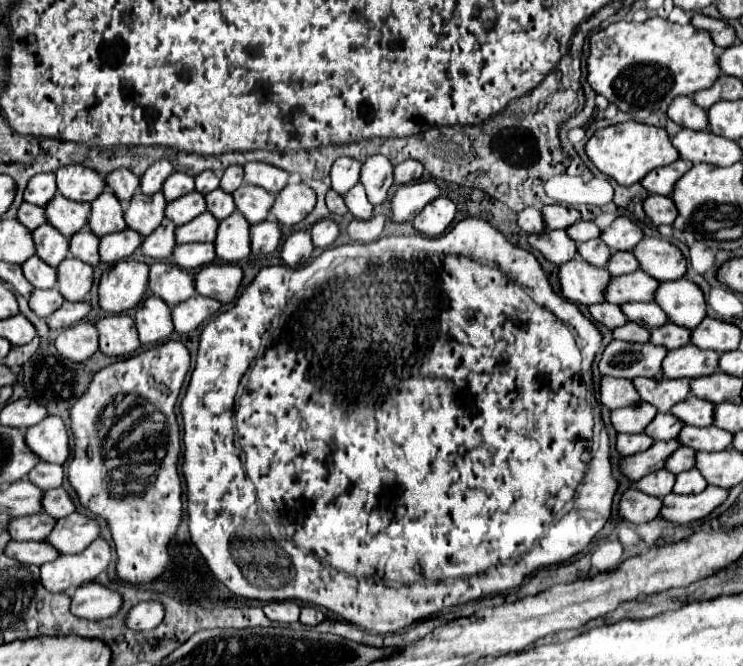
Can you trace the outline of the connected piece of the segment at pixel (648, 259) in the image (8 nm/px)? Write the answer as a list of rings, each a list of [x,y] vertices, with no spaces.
[[[644,237],[634,249],[632,255],[640,263],[640,269],[654,277],[656,281],[680,279],[686,273],[686,259],[680,249],[660,237]]]

